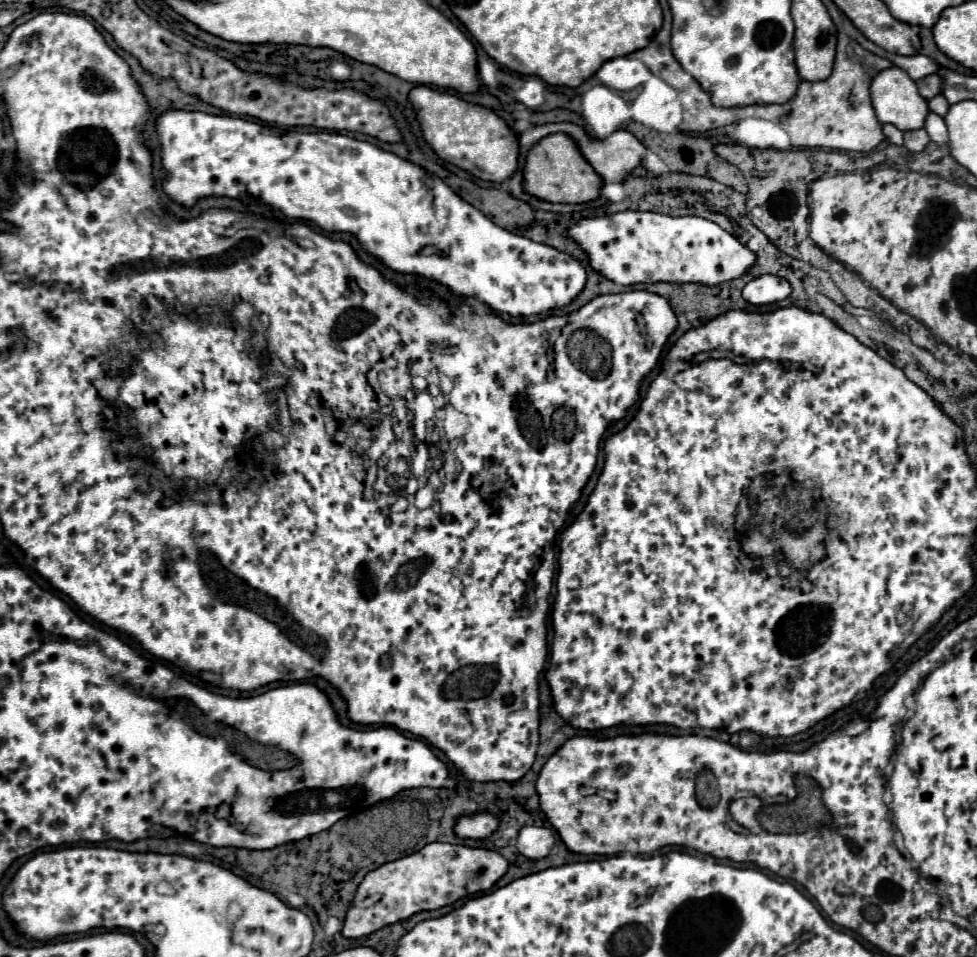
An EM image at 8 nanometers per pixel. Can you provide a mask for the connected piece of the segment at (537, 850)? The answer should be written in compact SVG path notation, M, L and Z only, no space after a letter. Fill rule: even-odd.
M522 827L518 833L518 851L528 859L542 859L554 845L556 835L548 827Z

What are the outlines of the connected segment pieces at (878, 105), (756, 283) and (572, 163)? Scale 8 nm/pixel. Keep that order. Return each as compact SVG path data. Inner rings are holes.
M890 67L890 69L880 71L870 85L870 93L872 93L872 105L876 109L876 117L880 123L892 123L900 131L912 131L912 129L924 127L924 119L930 111L928 101L924 97L920 97L916 83L908 77L908 73L904 69Z
M760 275L752 279L742 295L752 305L768 305L786 299L792 293L792 285L778 275Z
M548 135L534 145L526 157L524 189L538 199L550 203L588 203L600 197L602 185L604 181L596 175L596 171L592 171L592 165L584 159L584 155L580 155L580 149L570 135Z

